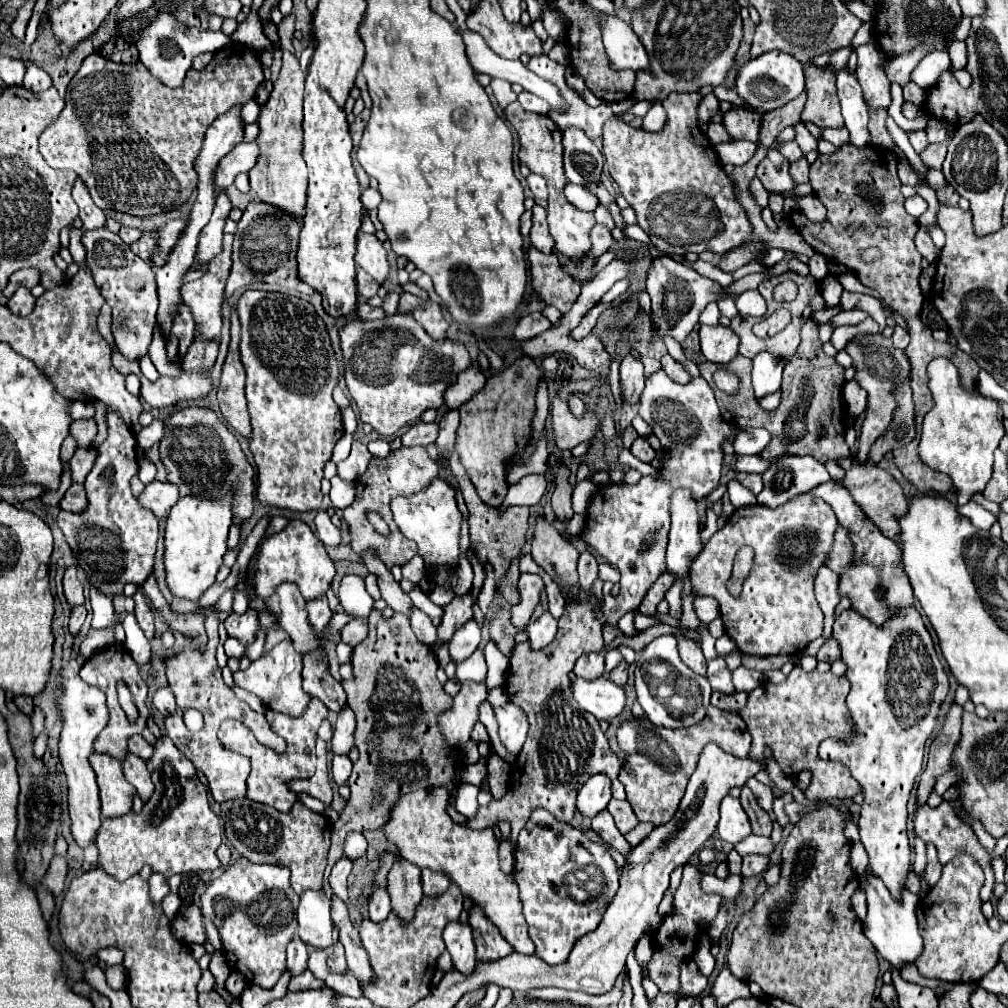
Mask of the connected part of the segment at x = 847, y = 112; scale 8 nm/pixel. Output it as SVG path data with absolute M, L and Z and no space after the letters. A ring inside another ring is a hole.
M843 68L837 74L837 90L841 100L841 112L845 118L845 128L851 134L851 144L857 148L871 146L871 134L867 130L867 106L861 94L861 86L855 78L855 74L849 74L847 68Z

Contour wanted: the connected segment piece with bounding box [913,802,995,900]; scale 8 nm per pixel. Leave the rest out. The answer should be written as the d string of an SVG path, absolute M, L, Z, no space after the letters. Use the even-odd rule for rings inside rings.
M941 802L937 808L931 808L931 806L927 806L927 804L919 806L917 812L915 812L915 822L913 822L913 824L915 824L915 834L917 834L921 840L933 842L933 844L937 846L939 864L947 864L949 860L953 860L953 858L957 856L957 852L963 852L963 850L969 852L971 856L975 856L977 862L981 864L985 875L983 888L981 888L981 900L989 900L989 898L991 898L995 886L993 868L991 868L991 856L989 856L989 852L979 844L975 832L971 830L971 826L963 824L963 822L957 818L957 814L955 814L955 810L953 810L953 806L951 806L949 802Z

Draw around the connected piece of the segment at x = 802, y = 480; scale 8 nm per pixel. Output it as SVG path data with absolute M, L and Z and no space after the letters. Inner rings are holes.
M785 456L763 472L765 488L757 502L777 508L827 480L831 480L827 468L813 456Z

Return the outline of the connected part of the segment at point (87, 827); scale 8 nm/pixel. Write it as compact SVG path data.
M77 674L73 678L59 678L61 696L57 704L63 712L63 732L59 742L59 756L63 764L63 772L67 776L69 786L69 816L71 816L71 834L79 848L87 848L95 842L97 830L101 826L101 804L95 782L95 772L89 764L89 756L93 754L93 742L97 734L105 728L109 714L105 706L105 694L99 688L85 684Z

